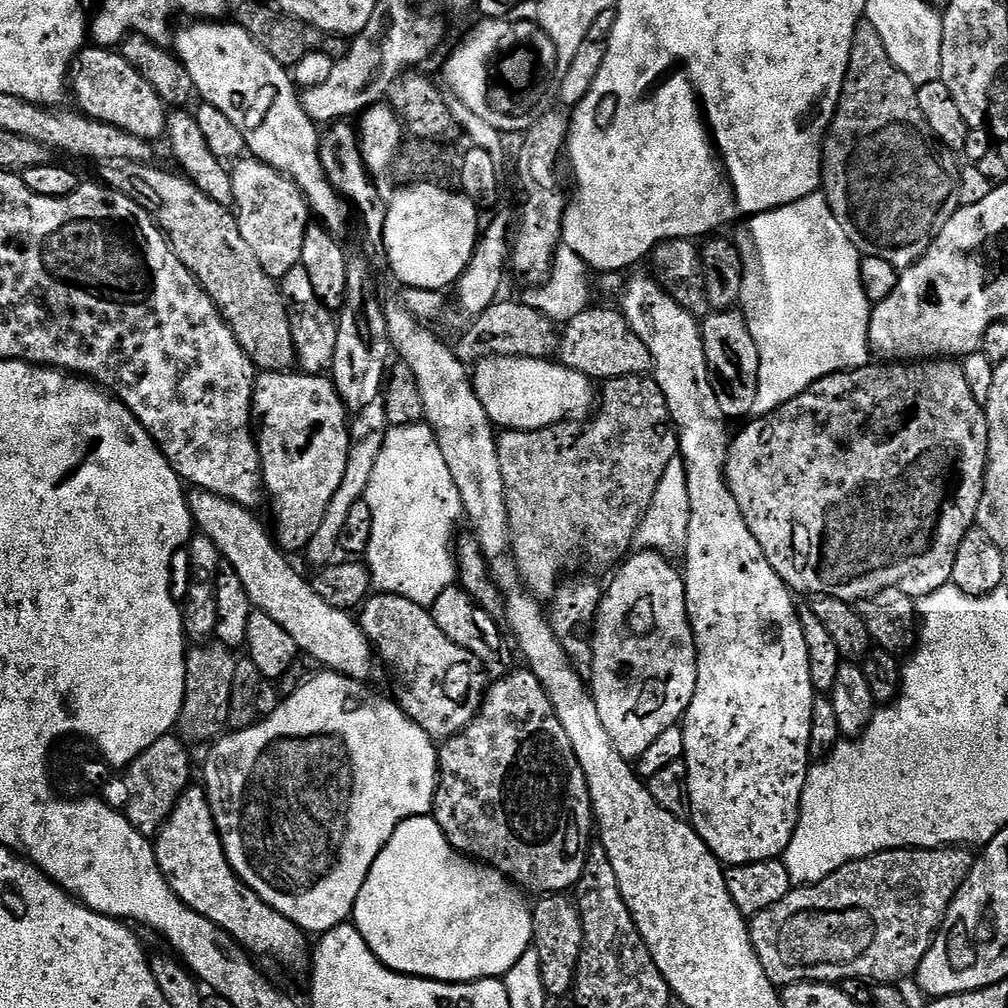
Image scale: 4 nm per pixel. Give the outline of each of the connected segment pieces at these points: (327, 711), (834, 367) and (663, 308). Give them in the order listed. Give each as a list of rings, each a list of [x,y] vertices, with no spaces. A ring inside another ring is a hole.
[[[331,670],[321,671],[320,676],[314,678],[314,682],[306,682],[302,690],[292,696],[283,697],[274,714],[261,719],[251,728],[232,730],[221,735],[211,745],[212,753],[208,756],[208,773],[205,774],[202,784],[207,791],[210,810],[214,814],[216,829],[230,866],[238,874],[241,882],[250,886],[250,890],[254,890],[258,898],[262,898],[262,902],[278,910],[278,914],[290,918],[290,922],[294,922],[308,934],[326,933],[351,917],[358,902],[358,890],[362,890],[362,882],[366,882],[370,866],[374,866],[374,858],[382,854],[394,830],[398,830],[403,820],[429,815],[436,802],[436,786],[440,778],[437,745],[432,737],[424,733],[405,714],[395,699],[387,700],[386,697],[371,692],[368,686],[367,683],[354,680],[351,676]]]
[[[823,191],[796,200],[769,212],[760,212],[747,221],[748,236],[738,240],[744,259],[744,277],[739,307],[754,334],[758,346],[758,398],[754,398],[752,416],[765,416],[778,410],[790,398],[805,392],[814,382],[835,372],[863,368],[869,363],[868,327],[872,308],[863,292],[859,270],[862,254],[838,226]]]
[[[636,276],[632,281],[623,285],[619,293],[619,311],[624,313],[626,322],[646,342],[646,350],[652,355],[652,366],[654,379],[657,386],[662,390],[666,398],[668,412],[672,416],[673,425],[678,433],[678,456],[684,461],[686,470],[686,482],[690,494],[690,530],[688,531],[688,544],[684,547],[682,557],[682,575],[684,577],[684,589],[686,590],[686,610],[688,621],[694,634],[696,643],[696,689],[694,698],[688,709],[684,711],[682,727],[684,730],[684,765],[688,767],[688,806],[690,809],[690,823],[696,833],[706,842],[708,849],[713,852],[721,865],[731,866],[734,864],[753,864],[763,860],[774,860],[783,857],[784,851],[790,846],[790,838],[796,829],[796,823],[800,817],[800,799],[804,783],[808,777],[810,757],[808,747],[810,746],[810,718],[812,707],[818,695],[810,682],[810,654],[806,650],[806,638],[802,638],[802,626],[800,625],[800,613],[798,604],[795,604],[793,593],[787,584],[778,578],[774,566],[762,554],[762,546],[758,546],[758,538],[750,534],[750,526],[746,526],[746,518],[742,518],[742,510],[738,502],[734,502],[734,494],[728,488],[728,482],[724,479],[724,467],[728,461],[728,445],[730,443],[730,431],[728,432],[729,417],[722,414],[722,406],[718,406],[718,398],[714,398],[714,386],[708,377],[708,363],[706,362],[706,350],[704,339],[700,333],[700,324],[697,317],[690,315],[655,279],[647,280],[644,276]]]

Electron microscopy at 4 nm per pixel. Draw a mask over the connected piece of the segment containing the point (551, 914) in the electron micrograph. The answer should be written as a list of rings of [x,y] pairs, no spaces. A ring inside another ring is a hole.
[[[544,894],[532,908],[532,947],[538,954],[544,993],[550,998],[573,991],[576,967],[584,949],[582,918],[575,899],[568,894]]]

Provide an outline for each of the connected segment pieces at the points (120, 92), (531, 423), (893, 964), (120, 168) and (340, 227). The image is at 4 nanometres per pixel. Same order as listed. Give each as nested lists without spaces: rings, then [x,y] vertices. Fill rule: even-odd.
[[[99,46],[85,47],[77,55],[70,69],[70,92],[73,97],[76,95],[76,100],[80,103],[77,104],[79,111],[92,120],[101,120],[110,126],[118,126],[118,130],[126,130],[126,134],[134,134],[149,142],[156,142],[159,136],[161,139],[167,133],[169,109],[163,98],[138,70],[130,66],[119,51]]]
[[[487,356],[475,365],[474,383],[478,398],[493,425],[509,432],[542,430],[565,420],[580,420],[593,411],[598,400],[597,389],[592,389],[594,381],[591,376],[548,358]]]
[[[949,846],[947,848],[895,848],[879,852],[873,856],[867,856],[865,860],[855,860],[822,878],[822,882],[817,884],[805,884],[793,887],[792,891],[782,898],[770,910],[762,910],[762,914],[751,917],[750,931],[754,950],[758,954],[758,962],[762,962],[762,970],[770,978],[770,982],[777,986],[787,986],[790,984],[801,984],[804,980],[810,980],[818,984],[839,985],[844,980],[858,980],[861,982],[875,982],[879,984],[895,985],[900,980],[915,977],[920,968],[922,958],[930,950],[932,937],[940,931],[940,924],[944,921],[944,915],[952,905],[952,900],[956,896],[956,891],[966,882],[974,863],[974,856],[971,856],[969,849],[964,846]]]
[[[125,160],[101,163],[99,179],[115,192],[126,194],[159,226],[174,254],[190,270],[192,277],[212,299],[220,317],[230,326],[238,346],[252,359],[260,372],[286,372],[297,363],[296,347],[277,281],[262,270],[254,250],[238,230],[236,212],[214,202],[198,186],[184,179],[183,175],[163,172],[153,163],[139,164]]]
[[[188,22],[188,25],[176,36],[174,52],[184,68],[193,78],[195,95],[203,103],[218,106],[238,130],[242,130],[242,138],[246,138],[248,152],[255,159],[274,166],[284,176],[288,176],[302,190],[308,200],[311,215],[323,224],[328,232],[337,238],[344,238],[348,232],[348,223],[353,223],[354,213],[348,203],[330,186],[330,178],[326,178],[326,170],[322,170],[320,157],[321,129],[304,113],[301,93],[298,91],[289,69],[279,64],[246,30],[242,30],[235,22]]]

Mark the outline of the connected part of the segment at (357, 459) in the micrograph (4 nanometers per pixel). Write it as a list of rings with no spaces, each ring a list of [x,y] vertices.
[[[383,399],[370,402],[366,410],[355,413],[350,420],[350,435],[352,445],[348,447],[348,465],[346,474],[342,474],[342,486],[334,493],[334,498],[330,498],[330,506],[326,506],[326,518],[322,518],[322,526],[310,538],[306,549],[306,557],[315,566],[331,564],[337,559],[340,552],[340,539],[342,538],[342,526],[346,523],[350,506],[354,502],[364,499],[366,486],[370,486],[370,474],[374,474],[374,465],[378,462],[378,454],[382,454],[382,446],[386,442],[386,434],[389,430],[388,415],[384,409]]]

